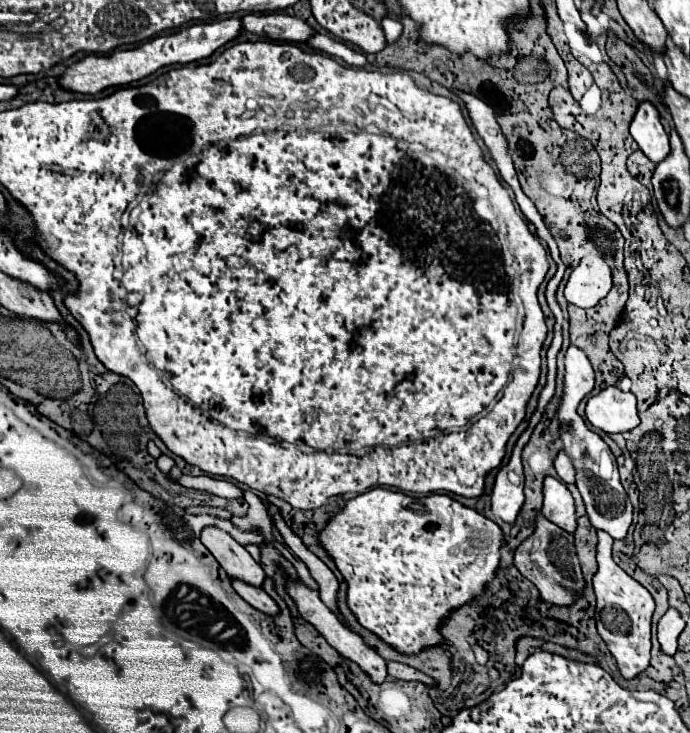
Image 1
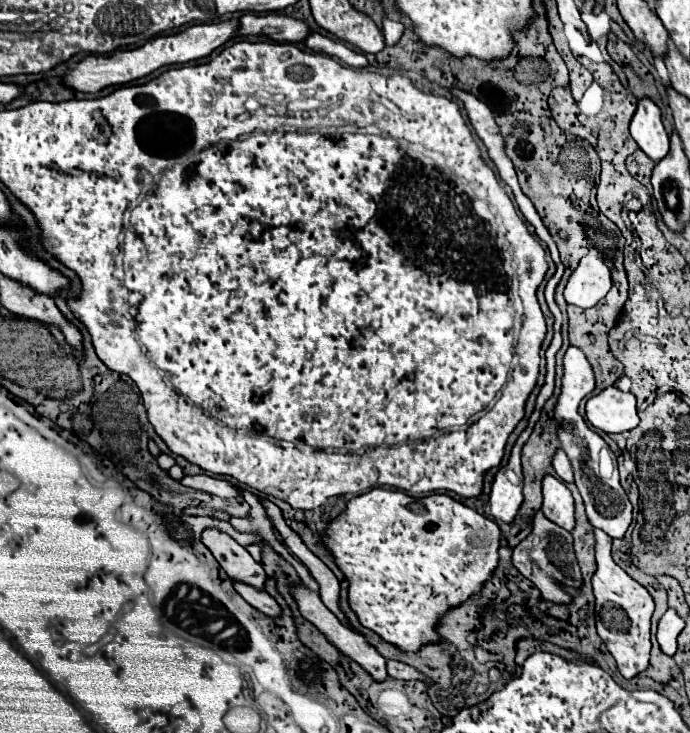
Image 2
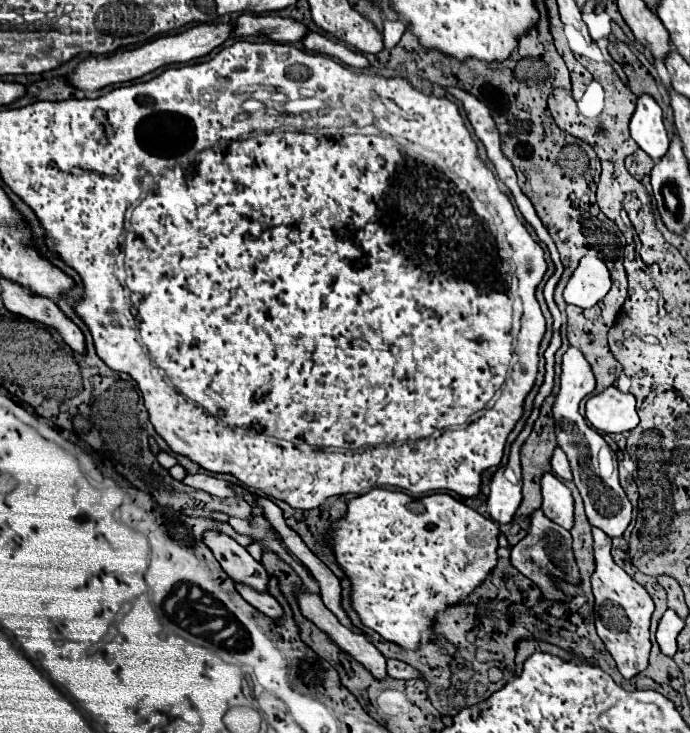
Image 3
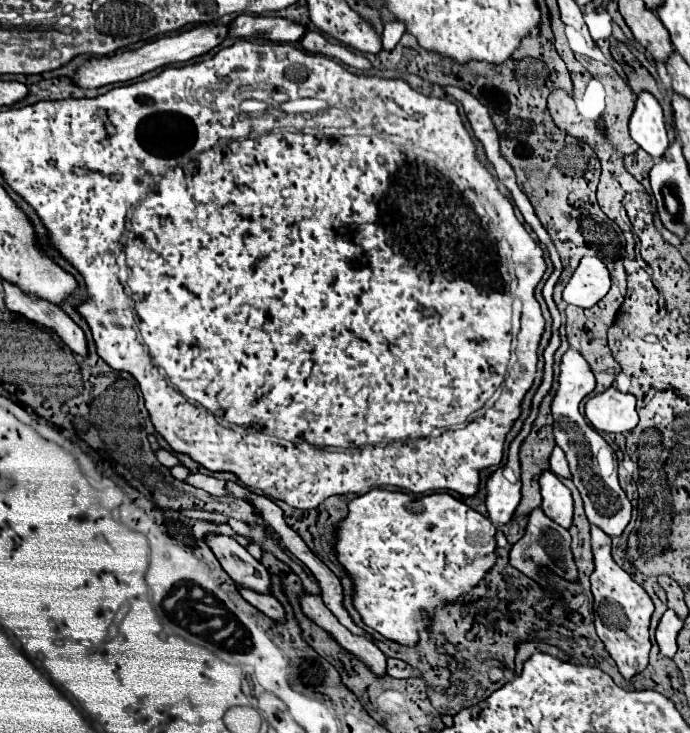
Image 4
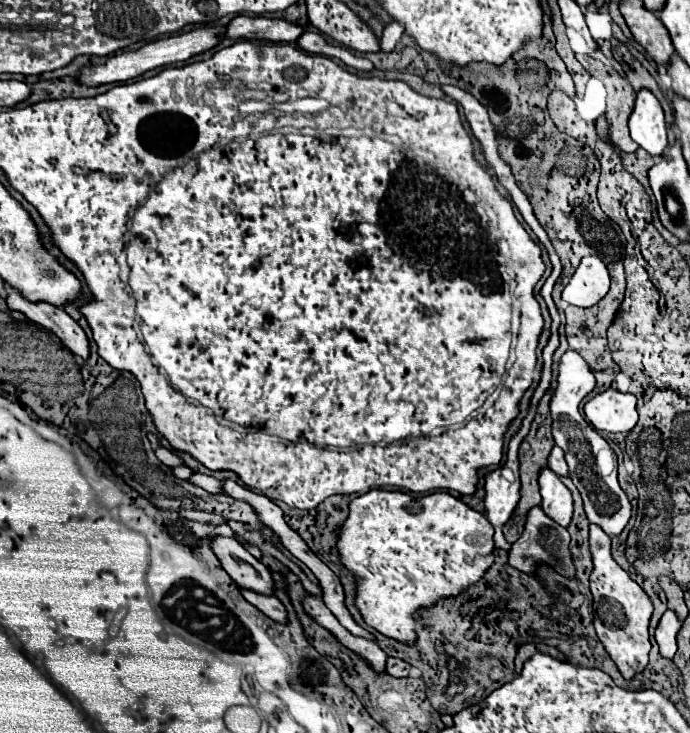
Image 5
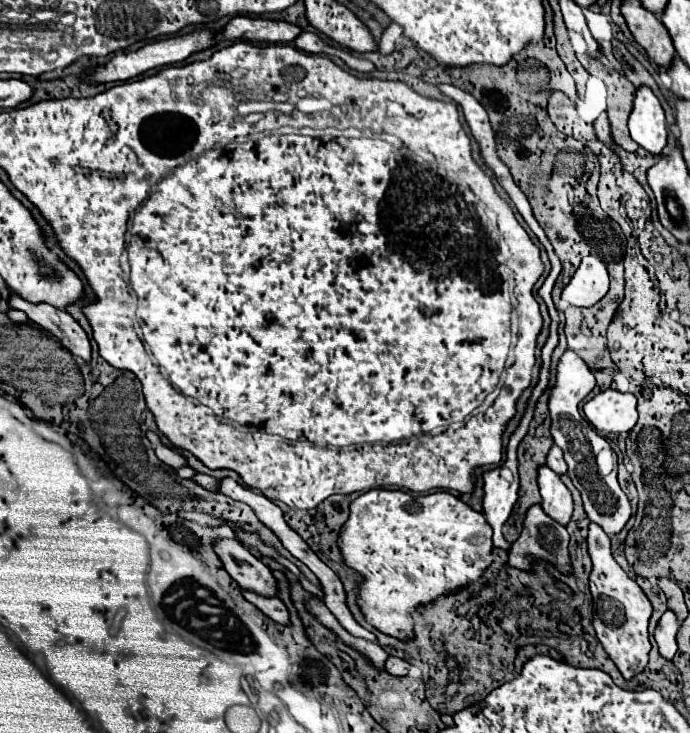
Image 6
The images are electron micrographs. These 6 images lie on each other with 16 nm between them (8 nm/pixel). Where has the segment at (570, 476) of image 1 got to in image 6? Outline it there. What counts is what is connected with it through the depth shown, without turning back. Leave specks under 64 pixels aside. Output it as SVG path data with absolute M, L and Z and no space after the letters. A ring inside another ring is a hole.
M552 446L548 456L546 456L546 464L556 472L556 474L566 474L566 462L562 458L562 450L558 446Z

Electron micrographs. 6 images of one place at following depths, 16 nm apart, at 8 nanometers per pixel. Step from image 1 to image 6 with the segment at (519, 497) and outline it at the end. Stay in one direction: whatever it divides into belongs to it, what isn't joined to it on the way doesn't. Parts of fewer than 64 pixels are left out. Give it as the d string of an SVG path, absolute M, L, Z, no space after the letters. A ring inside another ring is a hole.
M488 470L482 474L484 480L484 498L482 498L482 512L486 522L492 526L494 534L500 538L500 526L508 520L514 502L518 500L518 480L506 482L498 474L500 470Z

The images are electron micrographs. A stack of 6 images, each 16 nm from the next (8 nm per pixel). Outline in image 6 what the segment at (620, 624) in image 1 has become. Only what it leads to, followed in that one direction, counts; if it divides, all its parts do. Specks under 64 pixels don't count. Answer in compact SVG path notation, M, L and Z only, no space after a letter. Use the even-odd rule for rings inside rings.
M590 522L588 526L588 554L592 558L590 592L594 596L594 630L606 654L618 666L622 676L630 680L632 676L640 674L648 664L648 620L652 616L652 604L642 588L618 566L610 552L608 534L604 534L602 528L594 522Z

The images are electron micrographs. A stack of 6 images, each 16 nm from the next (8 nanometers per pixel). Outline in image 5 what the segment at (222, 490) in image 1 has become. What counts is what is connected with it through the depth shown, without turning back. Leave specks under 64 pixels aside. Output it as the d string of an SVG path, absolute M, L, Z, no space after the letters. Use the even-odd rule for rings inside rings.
M202 474L202 476L192 476L192 478L190 478L190 482L194 482L194 484L202 486L202 488L204 488L204 490L208 490L208 492L222 494L222 492L220 492L220 480L216 480L216 478L212 478L212 476L206 476L206 474Z

